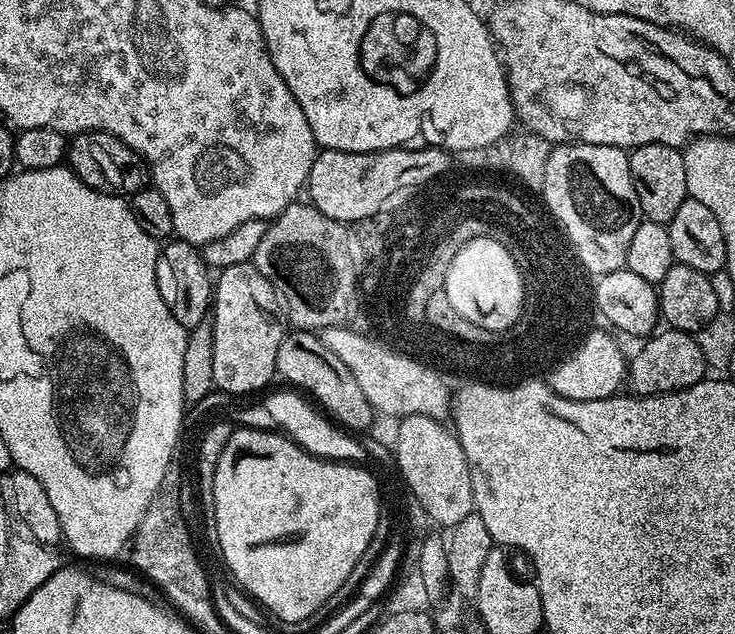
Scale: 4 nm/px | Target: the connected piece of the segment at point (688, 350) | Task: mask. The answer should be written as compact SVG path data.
M657 331L643 341L636 357L626 364L626 384L636 396L661 396L667 392L682 392L705 379L706 367L699 344L691 332Z

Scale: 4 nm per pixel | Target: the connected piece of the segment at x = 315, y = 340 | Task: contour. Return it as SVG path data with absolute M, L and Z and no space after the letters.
M292 330L285 335L282 346L278 346L276 376L289 380L293 389L311 397L337 425L348 430L371 426L374 409L366 394L362 394L362 386L358 386L354 374L350 374L348 367L342 363L342 358L338 358L334 350L328 350L316 332Z

